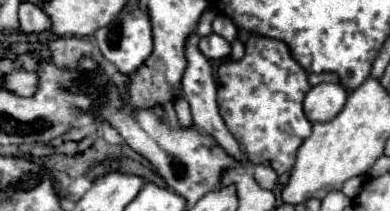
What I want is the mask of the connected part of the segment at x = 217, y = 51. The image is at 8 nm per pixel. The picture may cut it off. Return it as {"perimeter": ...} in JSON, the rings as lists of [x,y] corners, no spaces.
{"perimeter":[[[209,34],[207,38],[205,36],[201,38],[199,50],[209,60],[223,60],[223,58],[227,58],[231,54],[231,44],[225,38],[217,36],[217,34]]]}

